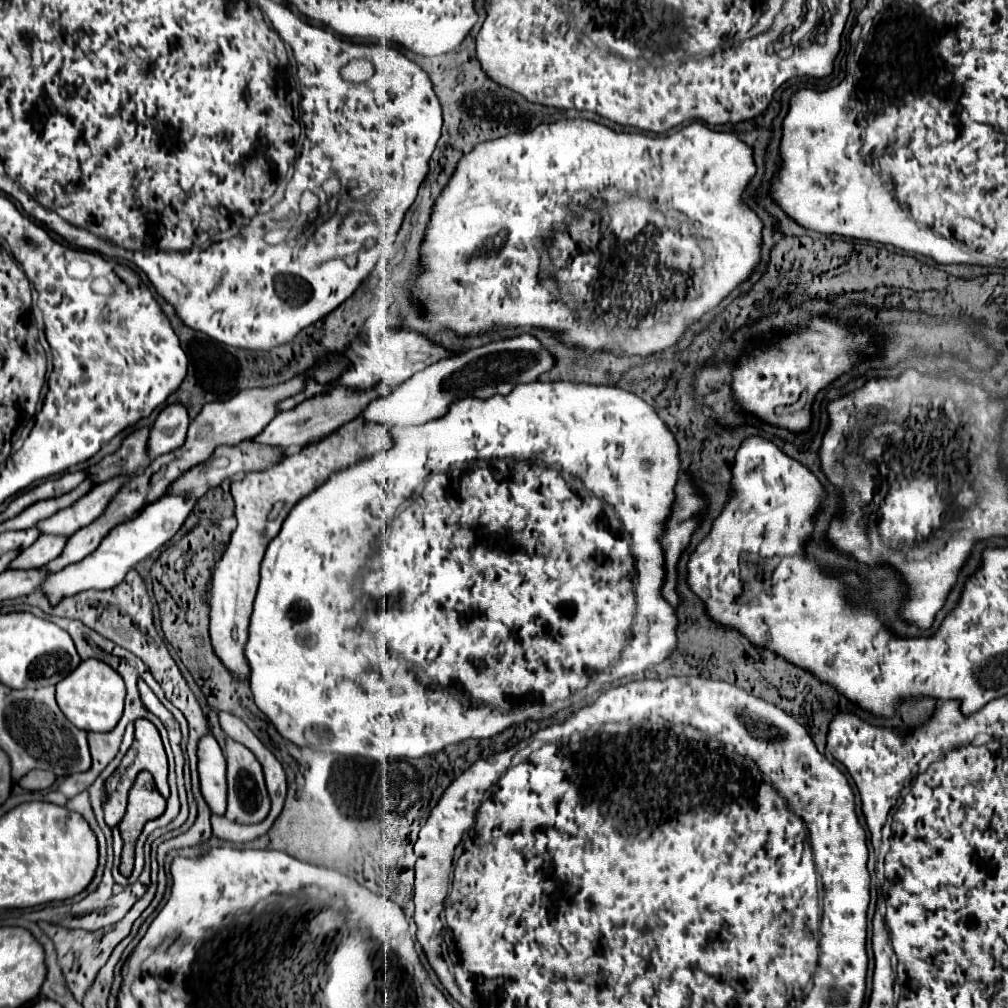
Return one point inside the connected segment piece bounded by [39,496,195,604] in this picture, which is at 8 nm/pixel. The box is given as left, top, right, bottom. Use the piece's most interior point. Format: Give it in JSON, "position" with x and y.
{"position":[129,543]}

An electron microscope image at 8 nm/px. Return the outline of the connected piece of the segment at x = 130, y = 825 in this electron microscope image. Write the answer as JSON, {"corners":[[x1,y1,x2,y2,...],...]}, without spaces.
{"corners":[[139,772,131,792,127,814,119,822,121,838,123,838,123,854,121,854,121,874,131,876,133,858,135,858,135,842,149,820,159,818,165,812,165,798,157,792,153,776,149,772]]}

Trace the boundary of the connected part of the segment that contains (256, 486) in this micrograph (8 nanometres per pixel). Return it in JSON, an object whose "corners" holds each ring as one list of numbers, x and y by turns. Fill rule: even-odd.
{"corners":[[355,418,321,442,309,444,293,456,285,456,285,460,281,460,279,464,263,472,245,474,241,480,231,482,237,528,231,534,227,550,213,572,209,636,215,656,237,676,237,680,249,678,249,664,245,664,245,640,249,638,249,616,259,584,259,566,267,544,279,534,285,516,299,498,313,492,331,474,343,470,345,466,353,466,359,460,369,458,381,450,387,450,389,446,393,446,393,436,385,426,367,424]]}

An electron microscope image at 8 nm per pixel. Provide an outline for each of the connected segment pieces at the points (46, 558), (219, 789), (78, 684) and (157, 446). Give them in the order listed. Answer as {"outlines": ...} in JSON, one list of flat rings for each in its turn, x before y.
{"outlines":[[[41,536,37,544,31,544,29,548,25,548,25,552,21,552,21,556,17,556,17,560,13,560,9,570,41,568,63,552,65,542,67,538,61,538,61,536]],[[207,734,199,742,199,782,201,794,213,814,225,814,227,806,227,782,225,782,225,756,213,738]],[[95,658,83,660,61,684,57,684,57,704,77,728,85,732,109,732,117,726,125,700,125,684,113,668]],[[181,404,165,406,149,430,149,458,181,448,189,428,187,408]]]}

